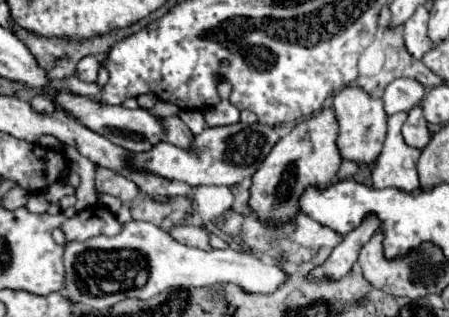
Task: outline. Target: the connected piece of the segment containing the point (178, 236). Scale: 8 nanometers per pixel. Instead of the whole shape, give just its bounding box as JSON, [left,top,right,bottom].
[171,225,211,251]

